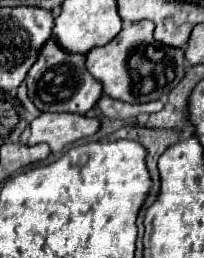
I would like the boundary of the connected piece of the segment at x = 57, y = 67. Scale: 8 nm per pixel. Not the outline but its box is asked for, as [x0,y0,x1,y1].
[27,39,101,113]

